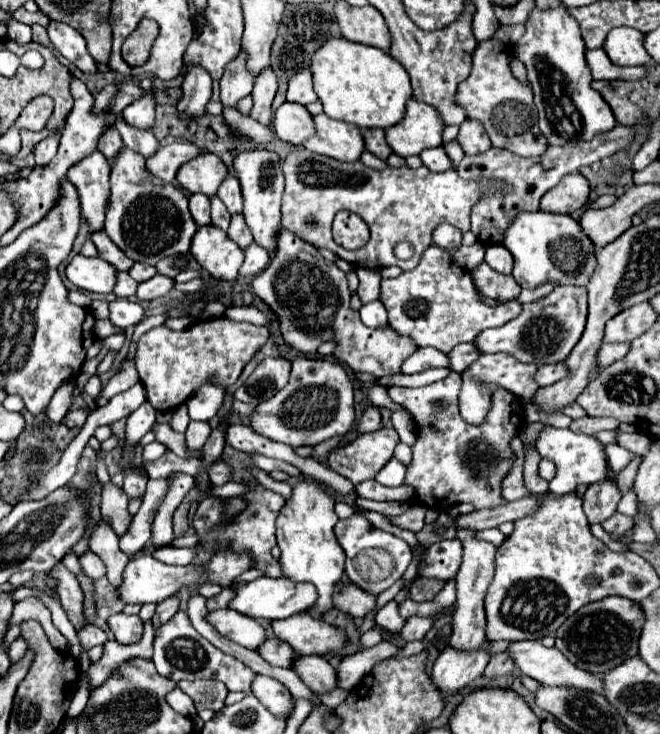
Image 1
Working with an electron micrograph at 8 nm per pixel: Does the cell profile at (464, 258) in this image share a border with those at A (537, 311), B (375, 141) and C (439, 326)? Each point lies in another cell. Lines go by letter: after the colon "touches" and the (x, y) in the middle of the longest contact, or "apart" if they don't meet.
A: apart
B: apart
C: touches (459, 264)

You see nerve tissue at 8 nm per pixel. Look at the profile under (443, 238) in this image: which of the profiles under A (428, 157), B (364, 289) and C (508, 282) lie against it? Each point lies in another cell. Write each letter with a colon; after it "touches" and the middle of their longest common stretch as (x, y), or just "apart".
A: apart
B: apart
C: apart

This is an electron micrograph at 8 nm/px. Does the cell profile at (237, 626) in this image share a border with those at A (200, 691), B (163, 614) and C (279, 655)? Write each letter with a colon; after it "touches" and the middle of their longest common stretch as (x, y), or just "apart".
A: apart
B: apart
C: touches (260, 644)

